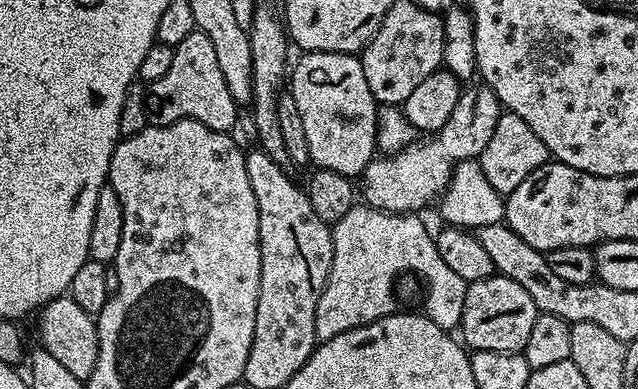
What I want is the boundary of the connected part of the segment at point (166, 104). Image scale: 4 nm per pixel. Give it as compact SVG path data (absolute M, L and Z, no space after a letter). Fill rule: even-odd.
M197 30L188 34L184 42L174 45L172 67L148 85L145 105L150 124L195 120L217 132L230 132L240 112L239 104L232 94L228 94L228 85L224 82L224 74L220 74L212 42L208 42L205 34Z

